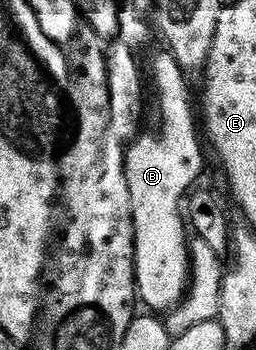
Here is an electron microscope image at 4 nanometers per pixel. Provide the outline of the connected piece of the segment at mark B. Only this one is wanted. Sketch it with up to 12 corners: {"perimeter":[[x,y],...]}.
{"perimeter":[[171,51],[147,62],[157,130],[123,150],[135,294],[189,284],[183,195],[201,170],[195,102]]}

